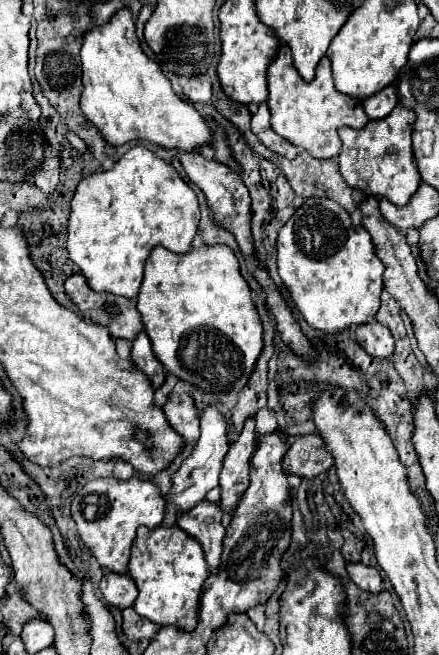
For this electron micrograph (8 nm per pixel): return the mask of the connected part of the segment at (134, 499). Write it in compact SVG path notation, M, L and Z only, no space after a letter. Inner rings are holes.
M132 476L128 480L118 478L98 478L86 482L80 492L72 500L72 518L76 522L76 530L98 560L98 564L110 572L128 572L130 548L136 538L136 528L156 528L164 518L164 498L156 490L154 482L144 480L140 476Z

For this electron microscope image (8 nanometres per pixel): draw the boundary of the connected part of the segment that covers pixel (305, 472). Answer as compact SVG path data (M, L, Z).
M320 434L296 436L282 460L284 472L296 474L300 478L316 478L320 472L328 472L332 464L334 460L328 454Z

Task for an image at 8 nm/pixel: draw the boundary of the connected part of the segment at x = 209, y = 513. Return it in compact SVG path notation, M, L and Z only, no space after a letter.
M202 500L202 504L198 504L196 508L178 518L178 526L186 534L194 536L204 548L210 574L216 574L220 568L222 538L224 538L224 526L220 524L220 518L222 518L220 506L210 504L206 500Z

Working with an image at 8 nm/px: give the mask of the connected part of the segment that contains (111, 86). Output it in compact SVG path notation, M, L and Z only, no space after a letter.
M130 8L118 10L116 16L108 24L90 30L84 36L80 56L82 56L82 82L84 82L80 108L86 114L86 118L100 130L102 138L108 140L108 144L122 146L132 140L146 140L166 150L200 152L204 146L210 146L214 142L212 130L208 128L204 118L198 114L198 110L190 106L188 102L184 102L172 90L172 84L164 76L160 64L142 52Z

